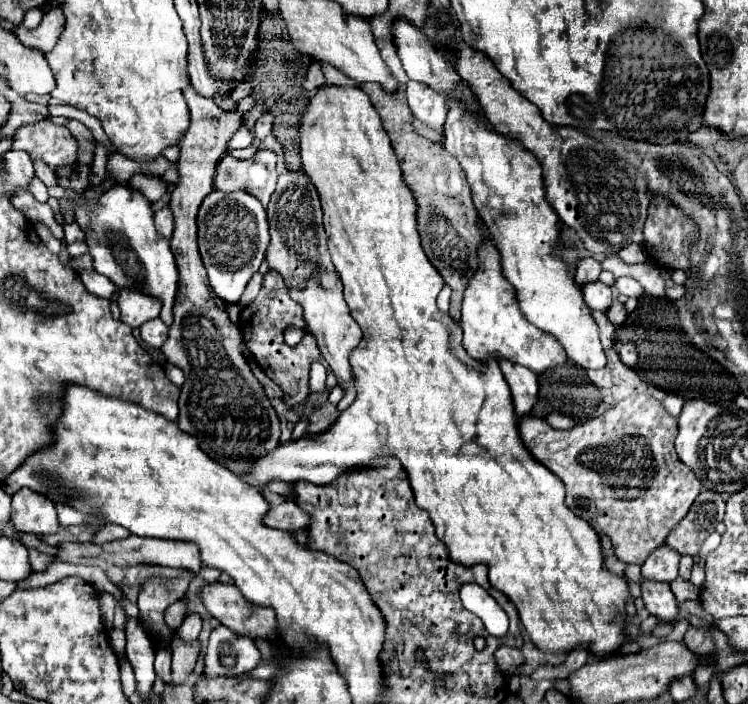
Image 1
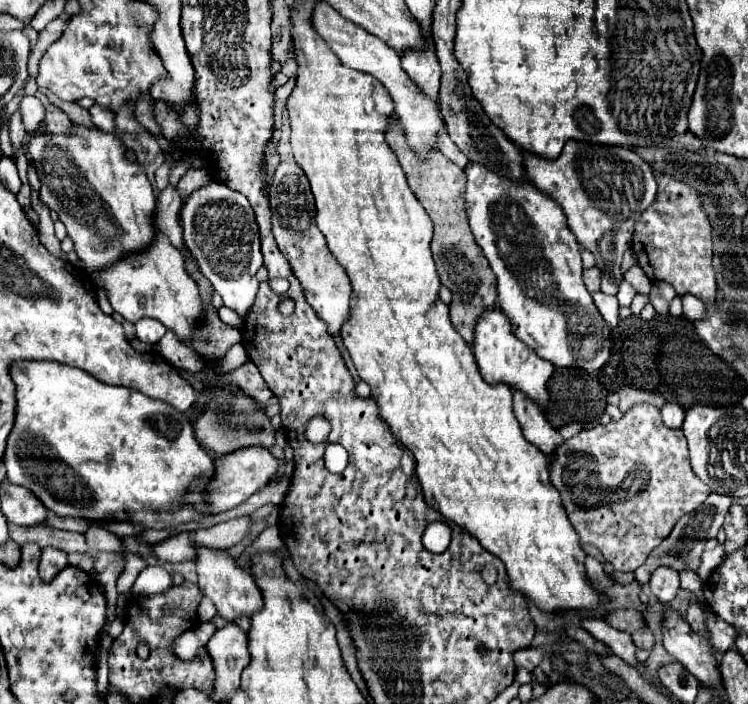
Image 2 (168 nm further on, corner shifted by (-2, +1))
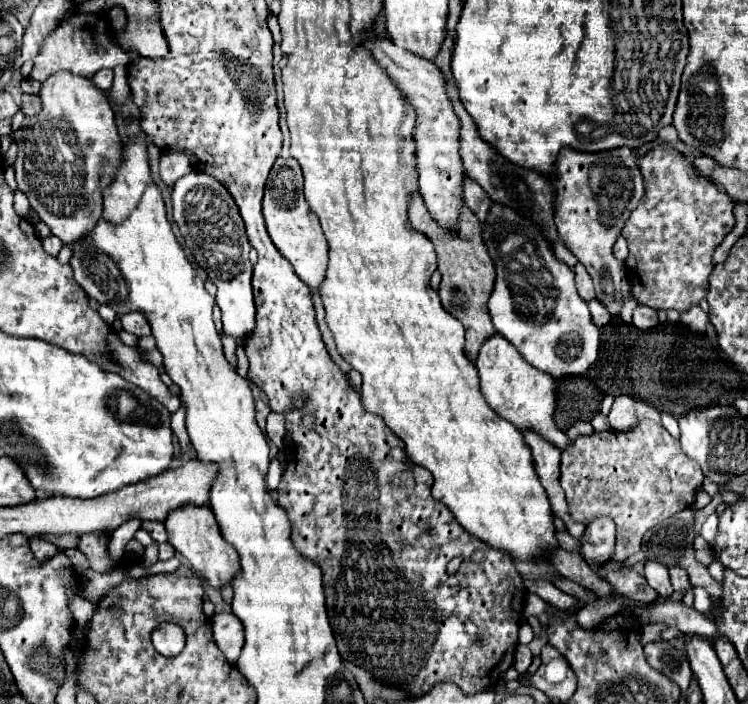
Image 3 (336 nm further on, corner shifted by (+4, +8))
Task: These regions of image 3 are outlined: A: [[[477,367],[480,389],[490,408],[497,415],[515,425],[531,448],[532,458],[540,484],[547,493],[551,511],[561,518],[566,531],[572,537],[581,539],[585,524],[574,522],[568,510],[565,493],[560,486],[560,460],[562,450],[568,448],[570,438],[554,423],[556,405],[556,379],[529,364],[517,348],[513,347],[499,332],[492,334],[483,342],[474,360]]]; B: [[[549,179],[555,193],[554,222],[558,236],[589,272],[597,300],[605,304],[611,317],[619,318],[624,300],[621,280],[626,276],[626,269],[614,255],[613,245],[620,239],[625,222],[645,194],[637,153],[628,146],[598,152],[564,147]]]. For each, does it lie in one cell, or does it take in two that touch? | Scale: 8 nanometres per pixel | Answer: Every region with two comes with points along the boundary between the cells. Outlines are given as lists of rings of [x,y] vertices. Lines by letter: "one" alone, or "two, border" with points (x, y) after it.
A: two, border (520, 430), (522, 428), (532, 429), (561, 450)
B: one

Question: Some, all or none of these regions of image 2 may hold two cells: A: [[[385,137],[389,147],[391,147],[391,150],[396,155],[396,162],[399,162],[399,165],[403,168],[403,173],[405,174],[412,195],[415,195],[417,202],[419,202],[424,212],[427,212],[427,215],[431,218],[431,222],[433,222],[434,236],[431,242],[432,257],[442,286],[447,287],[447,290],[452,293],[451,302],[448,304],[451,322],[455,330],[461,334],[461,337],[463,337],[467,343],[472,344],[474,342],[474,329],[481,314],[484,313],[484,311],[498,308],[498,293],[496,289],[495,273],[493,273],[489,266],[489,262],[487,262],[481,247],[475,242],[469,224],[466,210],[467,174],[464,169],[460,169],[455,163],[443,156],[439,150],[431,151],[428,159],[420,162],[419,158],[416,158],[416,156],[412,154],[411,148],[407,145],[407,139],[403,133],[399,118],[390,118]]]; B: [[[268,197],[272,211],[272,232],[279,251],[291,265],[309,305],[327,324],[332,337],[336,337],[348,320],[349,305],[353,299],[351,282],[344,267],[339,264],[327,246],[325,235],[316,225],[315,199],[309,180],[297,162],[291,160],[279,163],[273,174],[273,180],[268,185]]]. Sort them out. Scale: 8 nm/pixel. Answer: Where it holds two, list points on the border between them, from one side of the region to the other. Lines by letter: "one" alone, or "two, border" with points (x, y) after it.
A: one
B: one

